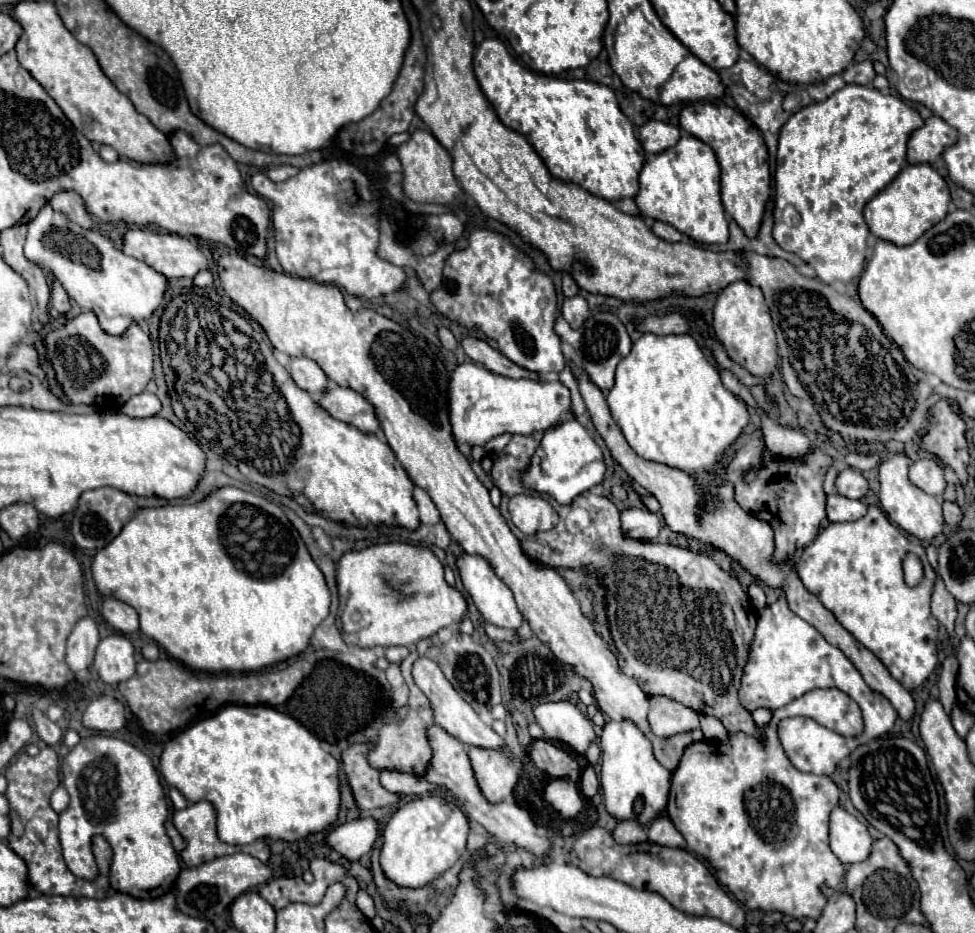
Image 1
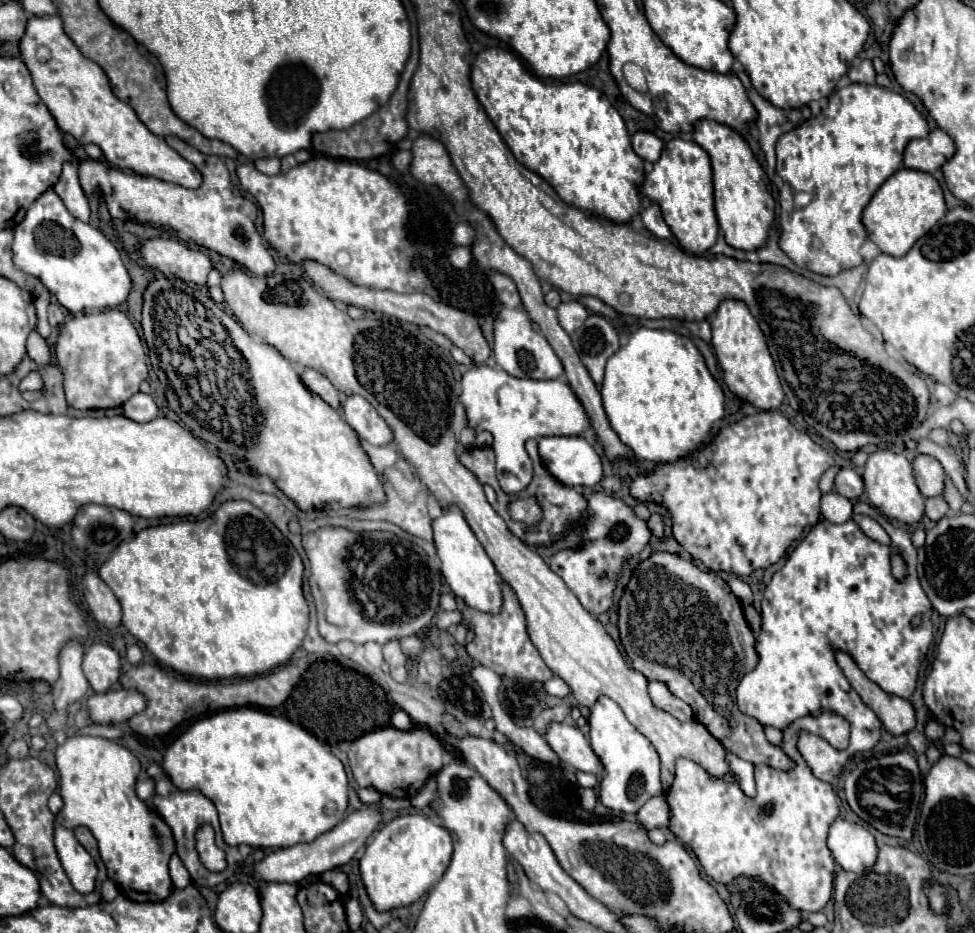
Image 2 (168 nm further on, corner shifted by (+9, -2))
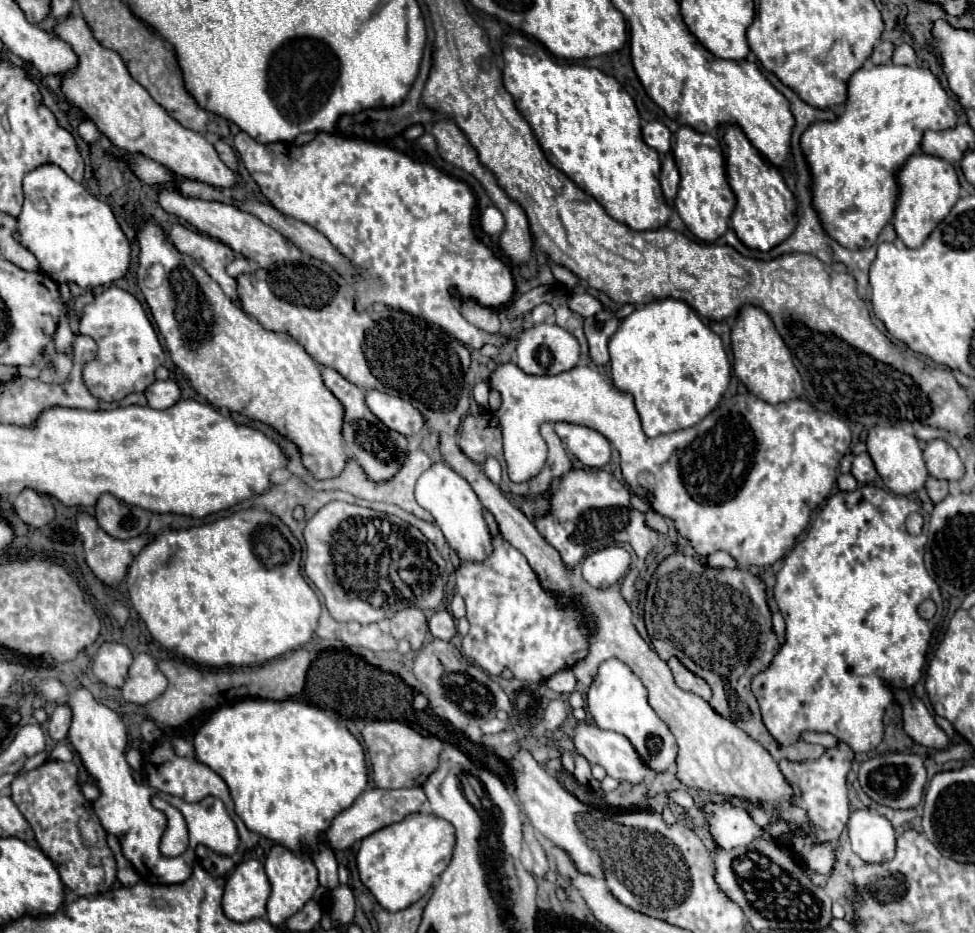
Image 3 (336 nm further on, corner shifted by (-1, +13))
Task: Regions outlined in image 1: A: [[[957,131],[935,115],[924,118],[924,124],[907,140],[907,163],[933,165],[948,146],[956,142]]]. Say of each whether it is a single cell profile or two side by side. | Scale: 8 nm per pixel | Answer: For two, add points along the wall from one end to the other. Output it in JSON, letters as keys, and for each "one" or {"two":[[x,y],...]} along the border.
{"A":"one"}

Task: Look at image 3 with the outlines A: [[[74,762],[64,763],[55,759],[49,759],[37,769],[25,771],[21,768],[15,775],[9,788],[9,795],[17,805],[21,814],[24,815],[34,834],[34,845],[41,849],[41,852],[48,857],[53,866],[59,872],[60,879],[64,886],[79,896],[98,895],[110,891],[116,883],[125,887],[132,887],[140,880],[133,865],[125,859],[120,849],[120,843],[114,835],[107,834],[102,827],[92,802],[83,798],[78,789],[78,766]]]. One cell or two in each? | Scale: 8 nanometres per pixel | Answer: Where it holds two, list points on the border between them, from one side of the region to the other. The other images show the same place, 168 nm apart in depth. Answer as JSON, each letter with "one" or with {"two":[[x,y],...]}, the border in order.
{"A":{"two":[[108,834],[106,843],[114,857],[115,879],[117,882]]}}

